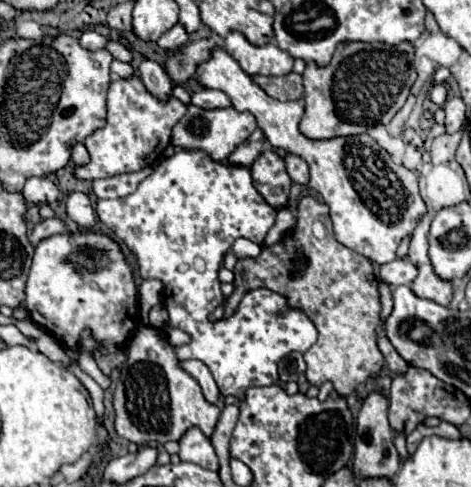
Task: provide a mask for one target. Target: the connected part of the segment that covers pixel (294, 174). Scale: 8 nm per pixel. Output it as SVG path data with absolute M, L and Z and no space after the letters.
M287 153L285 165L287 165L287 173L293 179L293 183L307 183L309 181L309 165L299 155Z

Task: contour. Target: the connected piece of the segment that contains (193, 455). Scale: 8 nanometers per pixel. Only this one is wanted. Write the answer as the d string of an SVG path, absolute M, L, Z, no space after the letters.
M191 427L179 439L179 445L181 445L181 451L179 451L181 461L197 463L197 465L201 465L205 469L211 469L211 471L217 471L219 469L215 449L213 449L211 441L201 433L199 427Z

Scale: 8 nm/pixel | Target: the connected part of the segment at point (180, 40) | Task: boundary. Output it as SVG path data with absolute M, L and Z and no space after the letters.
M177 23L173 29L169 29L167 33L163 33L157 41L157 45L165 51L173 51L173 49L179 49L183 45L189 43L189 33L185 31L185 27L181 23Z

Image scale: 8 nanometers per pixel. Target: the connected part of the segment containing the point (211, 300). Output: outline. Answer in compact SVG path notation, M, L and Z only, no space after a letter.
M181 149L171 157L163 159L153 173L141 181L141 189L131 193L123 199L97 199L97 215L99 219L115 231L115 239L123 241L139 261L139 273L143 279L159 279L163 281L163 305L169 311L169 325L183 329L191 335L189 345L177 347L177 357L185 359L199 359L203 361L223 395L243 397L243 393L253 385L273 385L277 383L277 363L291 351L307 351L317 341L317 329L307 319L305 313L287 309L285 297L269 291L269 289L255 289L249 291L239 309L231 317L223 317L219 321L209 321L215 305L223 301L219 289L217 271L225 253L229 253L233 241L237 237L247 237L261 245L267 231L277 221L277 211L265 203L265 199L253 187L253 179L247 167L243 165L223 165L213 159L203 159L203 153L193 153Z

